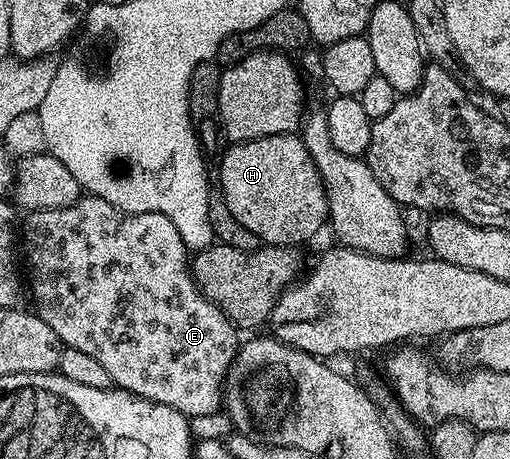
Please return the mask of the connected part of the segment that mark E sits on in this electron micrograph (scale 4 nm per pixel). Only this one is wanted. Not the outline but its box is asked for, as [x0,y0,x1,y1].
[20,194,240,418]

